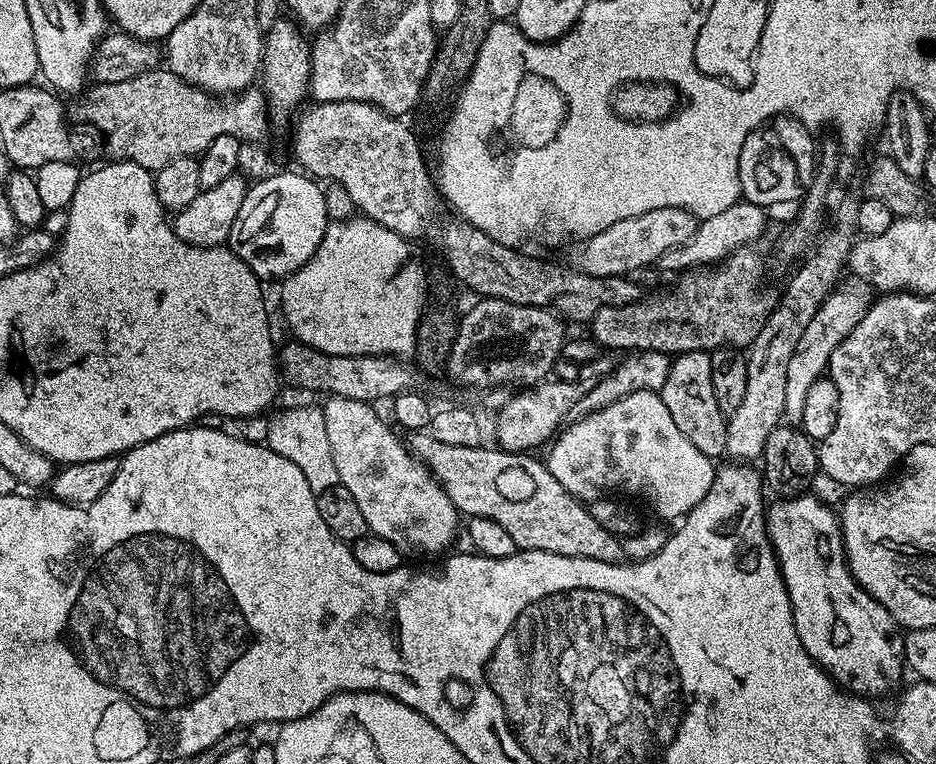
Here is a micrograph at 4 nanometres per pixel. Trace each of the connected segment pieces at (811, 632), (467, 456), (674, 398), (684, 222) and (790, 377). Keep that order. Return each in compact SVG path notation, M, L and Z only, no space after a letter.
M805 494L802 496L780 498L775 501L777 504L769 503L766 508L768 537L770 538L773 548L776 550L776 561L780 563L780 573L782 574L784 585L790 598L792 617L794 618L794 626L798 630L798 638L802 642L804 649L810 654L810 658L815 660L837 684L843 686L849 693L859 694L865 698L877 698L876 696L884 696L887 692L892 691L892 693L895 693L897 689L901 687L900 675L906 672L906 661L904 659L905 633L902 631L900 625L897 624L895 618L890 614L890 610L886 610L886 606L879 604L879 602L853 578L852 571L848 569L848 559L844 553L844 535L840 529L840 517L833 509L831 512L818 497L812 495L813 494Z
M427 431L413 432L407 437L407 446L413 456L422 461L434 474L434 478L446 490L446 494L456 507L457 513L471 518L494 518L494 522L504 527L514 538L517 549L529 552L530 550L542 550L550 554L562 554L574 558L594 558L598 562L610 562L611 564L623 561L625 554L621 544L621 537L615 536L598 518L591 514L589 505L585 501L571 496L550 474L547 463L543 459L535 460L535 455L521 454L519 452L506 452L499 447L481 446L449 446L446 442L438 442Z
M682 352L673 359L670 374L666 374L666 386L659 391L662 402L666 402L666 410L670 410L670 418L674 418L678 430L702 450L702 454L713 458L723 457L726 453L726 434L728 422L722 410L718 410L718 401L714 398L714 385L710 382L710 355L707 352Z
M669 206L638 214L634 218L622 218L614 226L606 226L602 234L594 234L588 240L573 243L567 249L567 263L576 271L591 276L628 276L636 274L647 264L655 265L662 256L693 238L698 217L684 208Z
M852 278L849 281L849 284L846 282L837 287L822 302L814 318L810 318L806 331L802 334L802 339L799 340L798 347L794 349L794 354L790 358L786 370L784 420L793 426L800 423L802 410L806 407L806 393L810 391L810 386L814 386L814 382L818 382L827 373L830 354L834 354L834 350L842 346L846 334L850 334L850 330L854 330L854 326L862 322L862 318L874 303L873 293L865 281L859 278Z

